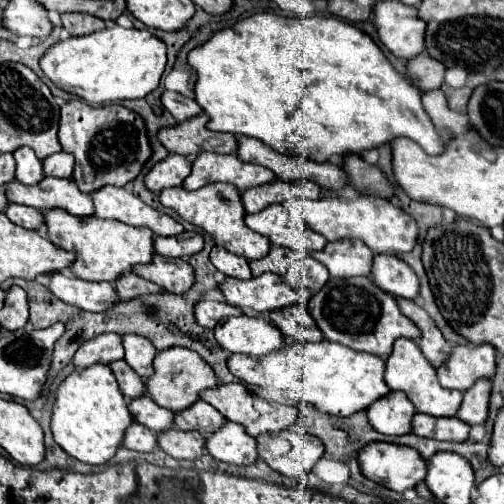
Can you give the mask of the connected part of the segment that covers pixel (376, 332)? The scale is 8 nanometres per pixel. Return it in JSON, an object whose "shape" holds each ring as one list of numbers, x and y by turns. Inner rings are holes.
{"shape":[[331,278,329,284,325,284,325,288,321,288,309,300,307,310,317,320,317,326,321,328,325,340,381,358,393,352,393,342,397,338,421,338,419,328,399,310,397,300,383,292,369,278]]}

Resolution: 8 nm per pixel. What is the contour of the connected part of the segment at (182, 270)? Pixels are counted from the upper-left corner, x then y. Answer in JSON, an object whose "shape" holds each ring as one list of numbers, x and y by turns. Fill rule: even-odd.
{"shape":[[155,254,153,264,137,268,137,274,149,282,167,288,173,294,185,294,195,284,195,272,185,260,169,260]]}

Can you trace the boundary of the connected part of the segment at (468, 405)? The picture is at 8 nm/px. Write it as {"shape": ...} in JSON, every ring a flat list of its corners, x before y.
{"shape":[[481,380,481,384,469,388,469,392,465,392,461,412,457,412,457,418,467,424,483,426,489,416,489,396,491,396,491,380]]}

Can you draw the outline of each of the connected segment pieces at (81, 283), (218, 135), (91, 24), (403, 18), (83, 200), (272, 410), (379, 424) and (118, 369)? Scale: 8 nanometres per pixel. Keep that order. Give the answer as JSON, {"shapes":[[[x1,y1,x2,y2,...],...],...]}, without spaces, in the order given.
{"shapes":[[[55,272,49,284,49,290,63,302,77,306,87,312,107,312,113,304,119,302,117,290,113,284,93,284,77,276,67,276,65,272]],[[201,114,175,128,159,130,159,140,169,152,197,158,201,152,233,154,237,150,237,138,225,136,223,132,211,132,207,128,209,116]],[[61,14,61,20,69,36,87,36,91,32,105,28,103,20,97,20,95,16,89,14]],[[377,2,373,20,381,42,397,58,411,60,425,50,425,22,419,18,417,8,401,2]],[[45,178,41,184,33,188,25,188,23,184,5,184,9,202,13,204,23,204,37,208,41,212,49,212,53,208,61,208,73,216,93,216,93,200,89,194,83,194,77,184,73,184,71,178,65,180,49,180]],[[229,382,229,384,219,384,215,388,203,390,199,394,201,400,205,400,207,404,211,404,215,410,219,410,225,420,229,422,237,422,241,426,245,426,245,432,253,438,265,434,265,432,281,432,289,426,293,426,299,420,299,412,295,406,283,406,283,404,275,404,275,402,267,402,261,396,255,396,247,390,245,384,241,382]],[[391,392,385,400,377,400,373,408,369,408,367,416,371,426,387,436,403,436,411,432,411,420,415,416,415,408,407,396,399,392]],[[115,360,115,362,109,364,109,368,111,368,111,372,115,374,117,384,119,384,119,388,121,388,121,394,123,394,125,398,131,400,131,398,139,398,139,396,145,394,145,382,143,382,143,378,139,378,139,376,125,364,125,360]]]}

